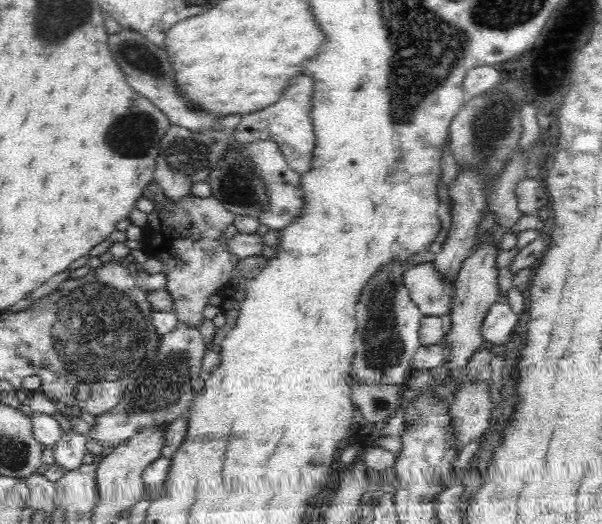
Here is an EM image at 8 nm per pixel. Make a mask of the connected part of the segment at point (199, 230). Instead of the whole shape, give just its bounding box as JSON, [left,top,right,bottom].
[141,179,240,327]

